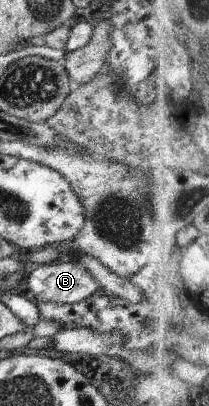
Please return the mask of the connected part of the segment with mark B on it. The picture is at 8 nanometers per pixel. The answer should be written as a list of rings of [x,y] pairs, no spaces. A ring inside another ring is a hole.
[[[68,257],[32,267],[26,288],[36,301],[60,304],[77,303],[102,291],[92,275],[77,260]]]

